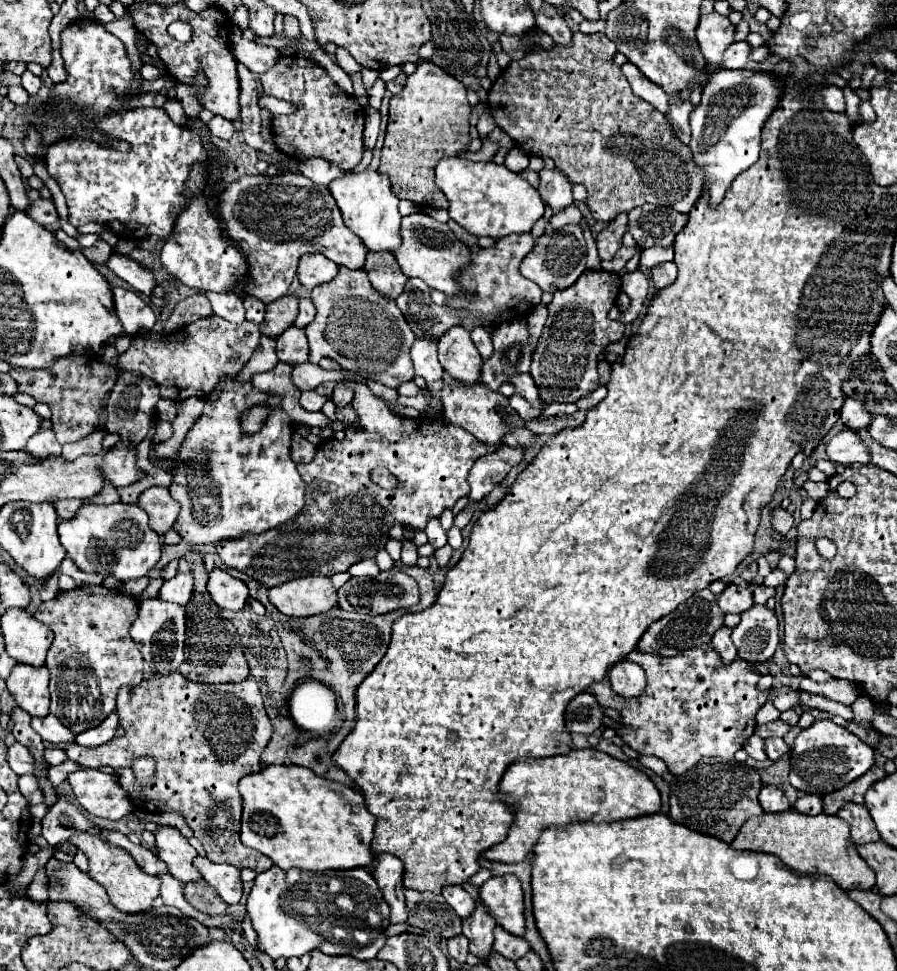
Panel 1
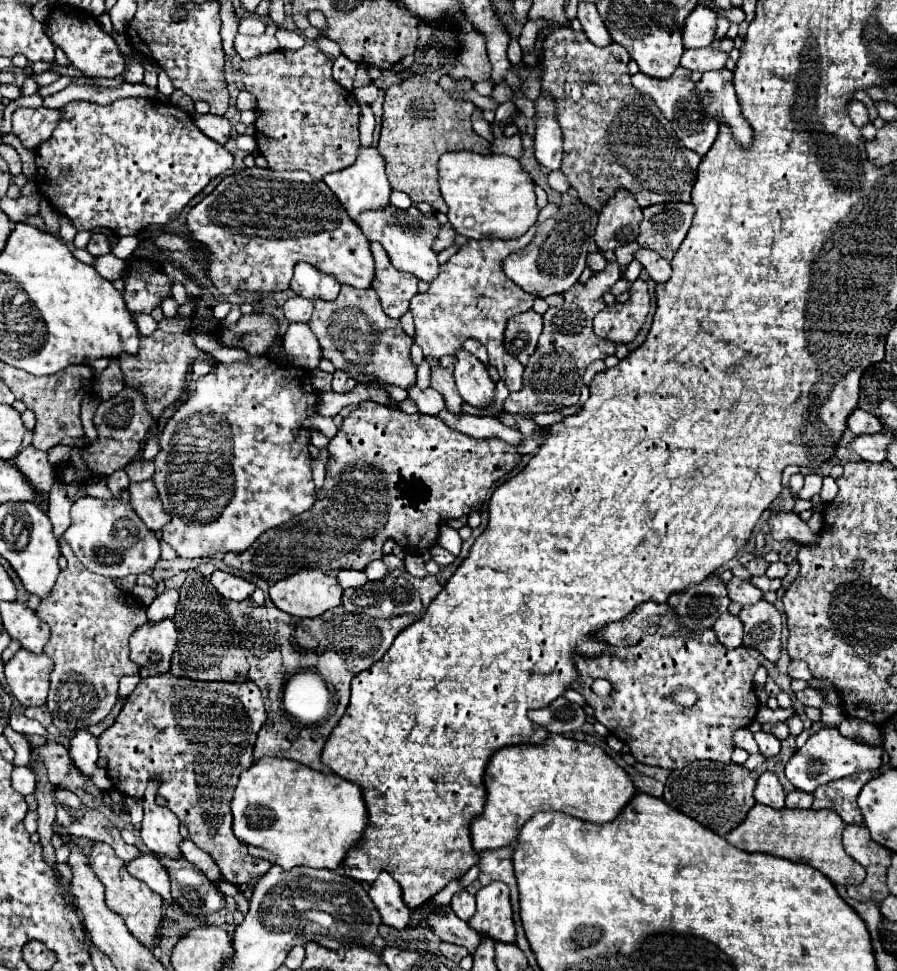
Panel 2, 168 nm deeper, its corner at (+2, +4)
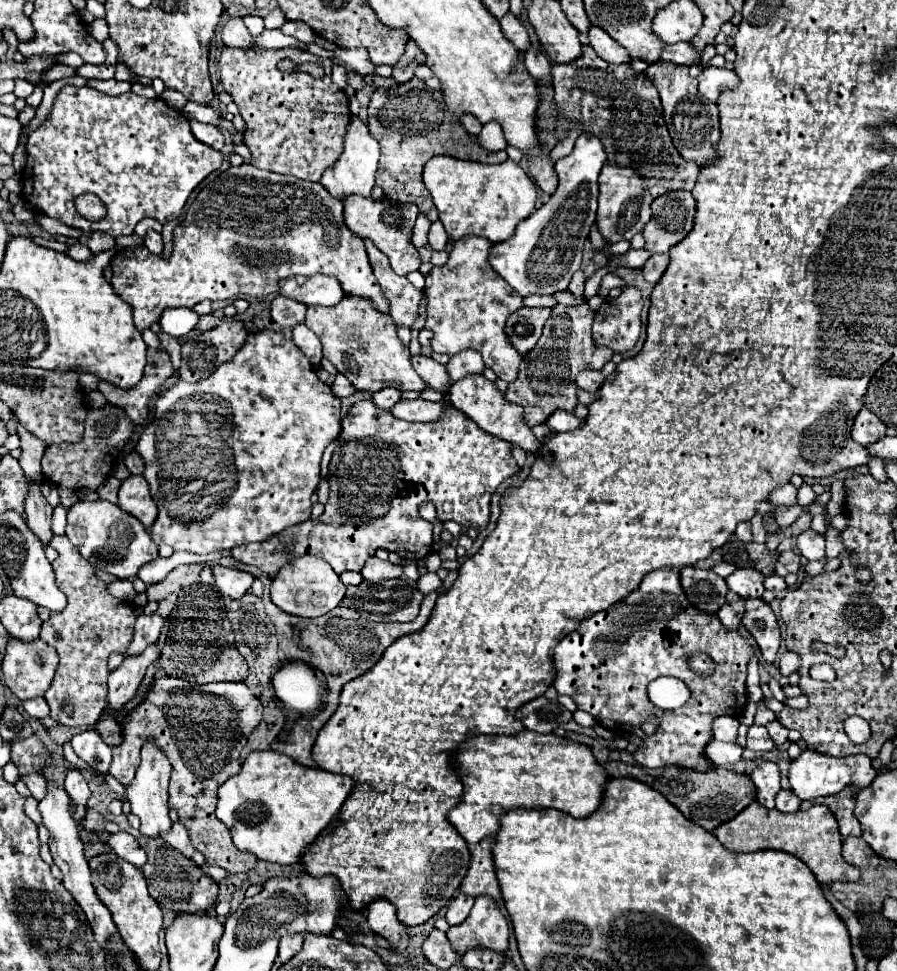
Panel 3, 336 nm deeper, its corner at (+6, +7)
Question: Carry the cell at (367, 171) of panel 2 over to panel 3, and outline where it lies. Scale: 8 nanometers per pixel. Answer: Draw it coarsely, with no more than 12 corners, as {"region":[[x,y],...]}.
{"region":[[358,116],[320,184],[338,200],[372,196],[380,146]]}

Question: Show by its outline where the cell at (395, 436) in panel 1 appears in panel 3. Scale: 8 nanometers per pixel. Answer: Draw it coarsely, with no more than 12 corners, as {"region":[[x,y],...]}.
{"region":[[356,402],[318,520],[232,548],[276,576],[312,554],[360,572],[484,528],[518,470],[456,408],[408,422]]}

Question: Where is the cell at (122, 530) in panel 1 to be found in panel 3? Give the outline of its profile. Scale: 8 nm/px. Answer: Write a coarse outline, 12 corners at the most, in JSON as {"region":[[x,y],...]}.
{"region":[[106,500],[70,506],[66,536],[122,580],[158,558],[142,522]]}

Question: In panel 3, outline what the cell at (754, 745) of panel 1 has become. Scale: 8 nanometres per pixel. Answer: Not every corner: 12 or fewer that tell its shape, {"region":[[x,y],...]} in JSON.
{"region":[[738,718],[714,720],[714,738],[738,742]]}

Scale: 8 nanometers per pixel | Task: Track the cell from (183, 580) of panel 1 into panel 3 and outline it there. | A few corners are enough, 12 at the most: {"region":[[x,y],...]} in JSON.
{"region":[[158,612],[136,618],[130,652],[140,654],[156,642],[166,618]]}

